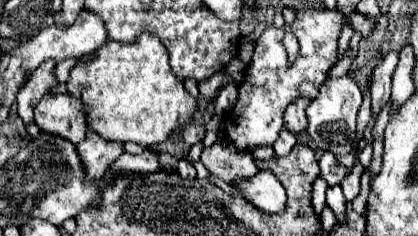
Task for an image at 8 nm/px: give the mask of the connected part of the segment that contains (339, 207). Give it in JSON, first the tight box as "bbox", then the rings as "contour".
{"bbox":[328,186,346,220],"contour":[[[330,186],[330,188],[328,188],[328,206],[332,208],[332,212],[336,214],[338,220],[344,220],[346,200],[344,200],[344,196],[342,196],[342,188],[340,188],[340,186]]]}

